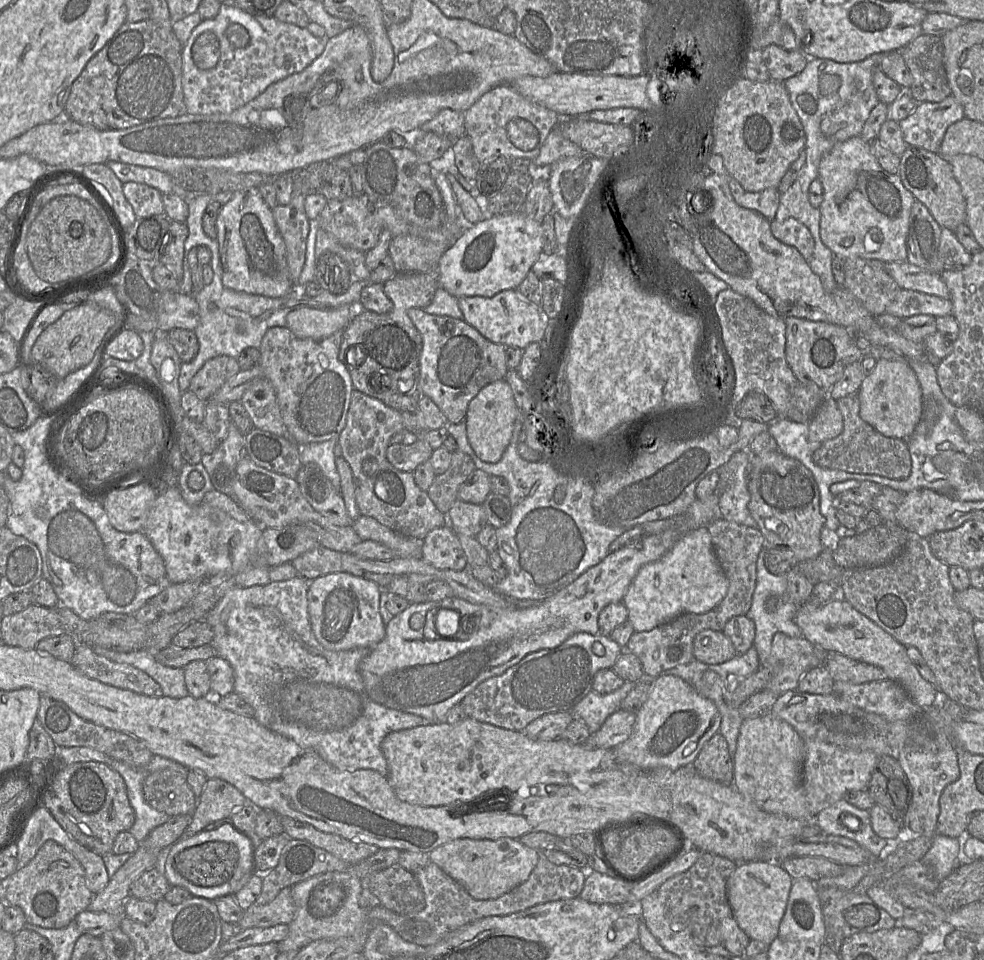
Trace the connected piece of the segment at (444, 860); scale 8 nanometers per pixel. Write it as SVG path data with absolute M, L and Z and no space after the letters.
M509 837L496 840L461 838L435 848L429 857L473 898L488 900L498 898L525 882L540 858L540 851Z

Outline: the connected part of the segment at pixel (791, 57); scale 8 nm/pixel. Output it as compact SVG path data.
M771 44L757 54L766 65L770 79L784 82L801 73L808 59L801 51L788 51L775 44Z

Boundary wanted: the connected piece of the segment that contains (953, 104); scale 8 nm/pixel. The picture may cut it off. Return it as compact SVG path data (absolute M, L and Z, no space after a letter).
M949 95L941 102L917 103L913 112L898 123L908 146L938 153L947 128L963 118L963 106Z

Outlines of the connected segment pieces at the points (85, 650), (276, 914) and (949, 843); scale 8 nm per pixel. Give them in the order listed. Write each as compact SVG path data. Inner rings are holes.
M83 643L77 644L71 665L87 677L104 684L149 697L163 696L160 685L145 672L100 656Z
M291 888L282 889L279 894L265 905L252 905L244 911L243 917L236 924L238 930L261 927L267 928L278 924L289 925L296 913Z
M935 835L921 861L933 869L938 881L944 880L961 864L958 838Z

